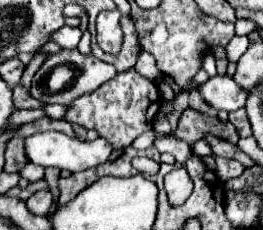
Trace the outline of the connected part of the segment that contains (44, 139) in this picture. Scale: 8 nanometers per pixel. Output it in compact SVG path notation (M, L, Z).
M41 132L41 134L33 134L25 140L25 148L27 148L27 158L33 164L39 164L43 168L53 166L59 170L69 170L69 172L79 172L79 170L87 170L87 168L95 168L99 164L103 164L109 156L111 156L111 144L105 138L97 138L93 142L87 140L77 140L77 138L69 138L63 132Z

